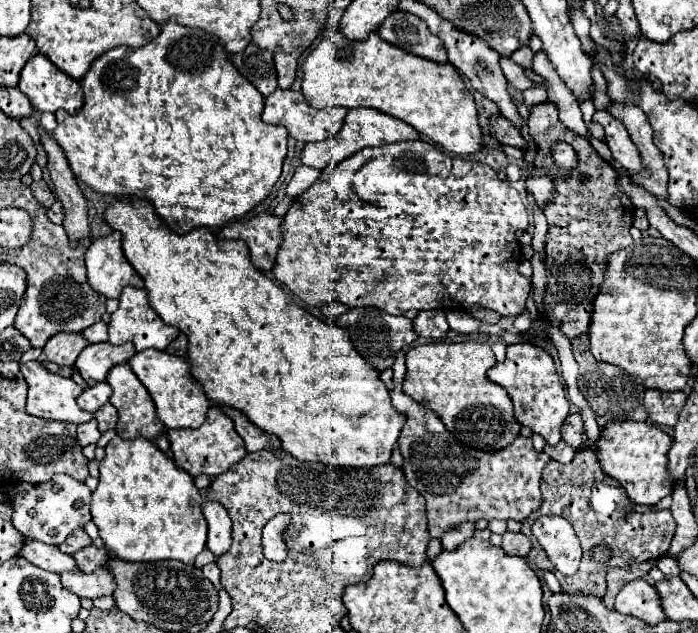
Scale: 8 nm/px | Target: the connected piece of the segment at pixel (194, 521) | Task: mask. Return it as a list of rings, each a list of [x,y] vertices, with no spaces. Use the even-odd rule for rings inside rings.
[[[114,436],[108,442],[106,456],[100,462],[100,482],[92,492],[90,514],[110,554],[128,562],[180,560],[184,564],[194,564],[196,554],[206,548],[206,518],[202,516],[202,504],[204,500],[194,486],[192,476],[166,458],[152,440],[122,440],[120,436]]]

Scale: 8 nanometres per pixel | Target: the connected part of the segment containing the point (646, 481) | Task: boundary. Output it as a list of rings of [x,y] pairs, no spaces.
[[[612,422],[602,430],[596,446],[600,468],[612,476],[624,490],[632,504],[652,506],[664,496],[670,496],[672,484],[668,480],[668,450],[672,438],[648,422]]]

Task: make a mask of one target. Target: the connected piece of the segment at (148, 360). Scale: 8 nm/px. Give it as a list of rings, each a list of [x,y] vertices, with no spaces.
[[[144,350],[136,352],[132,360],[128,362],[134,370],[134,374],[140,378],[140,382],[146,386],[150,392],[154,406],[156,406],[156,416],[166,428],[198,428],[206,420],[206,412],[210,408],[210,400],[206,398],[202,386],[198,380],[190,374],[190,364],[186,358],[172,356],[162,350]]]

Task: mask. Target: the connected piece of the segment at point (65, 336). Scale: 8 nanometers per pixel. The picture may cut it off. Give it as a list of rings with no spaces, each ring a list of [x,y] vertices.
[[[60,332],[46,342],[38,360],[40,362],[48,360],[48,362],[54,362],[58,366],[74,366],[76,358],[82,350],[84,350],[84,336],[82,334]]]

